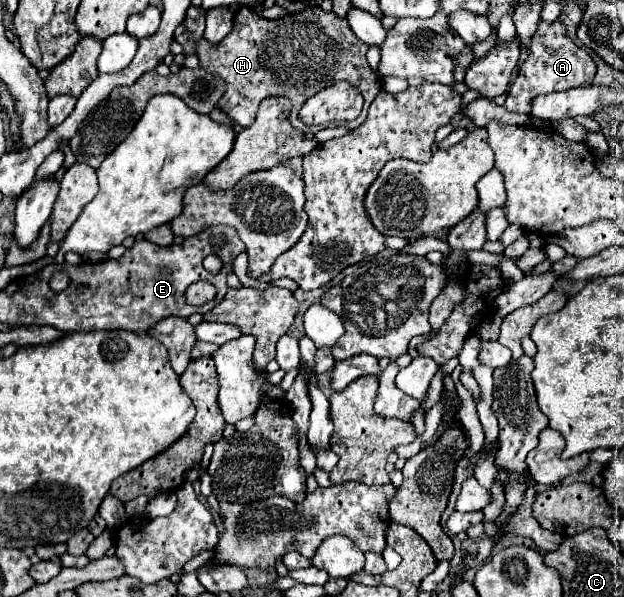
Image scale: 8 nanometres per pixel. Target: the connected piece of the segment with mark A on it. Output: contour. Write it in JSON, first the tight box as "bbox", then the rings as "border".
{"bbox":[504,22,596,114],"border":[[[540,22],[538,30],[532,38],[530,50],[528,50],[528,58],[524,60],[524,64],[518,70],[518,76],[514,78],[506,102],[504,106],[510,112],[518,112],[518,114],[530,114],[530,104],[532,98],[538,94],[550,94],[550,92],[558,92],[558,90],[570,90],[570,88],[578,88],[584,86],[588,82],[592,82],[596,74],[596,64],[590,58],[590,54],[576,46],[566,32],[566,26],[562,22]]]}

